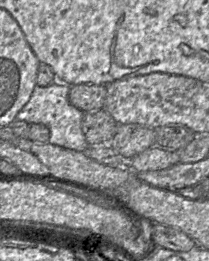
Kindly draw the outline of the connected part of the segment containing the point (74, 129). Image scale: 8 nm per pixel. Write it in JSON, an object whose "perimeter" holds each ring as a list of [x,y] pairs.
{"perimeter":[[[55,81],[46,87],[36,85],[29,101],[18,112],[16,120],[25,121],[28,124],[43,124],[50,130],[50,144],[85,152],[90,146],[82,131],[84,112],[69,102],[69,88],[70,86],[59,81]]]}

